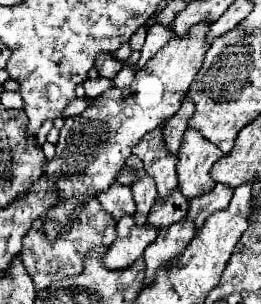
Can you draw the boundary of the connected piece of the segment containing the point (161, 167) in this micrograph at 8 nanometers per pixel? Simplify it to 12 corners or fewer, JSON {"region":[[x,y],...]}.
{"region":[[163,126],[145,134],[133,154],[155,178],[159,198],[177,188],[177,154]]}

